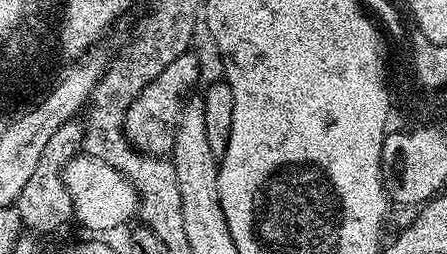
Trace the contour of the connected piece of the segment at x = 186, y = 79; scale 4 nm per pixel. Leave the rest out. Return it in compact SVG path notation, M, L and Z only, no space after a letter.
M188 49L177 61L165 65L165 70L157 73L145 89L129 105L123 122L123 132L127 135L128 143L134 145L142 155L152 157L170 156L175 140L175 130L179 115L183 111L183 104L188 98L187 87L191 87L199 79L199 59L194 50Z

